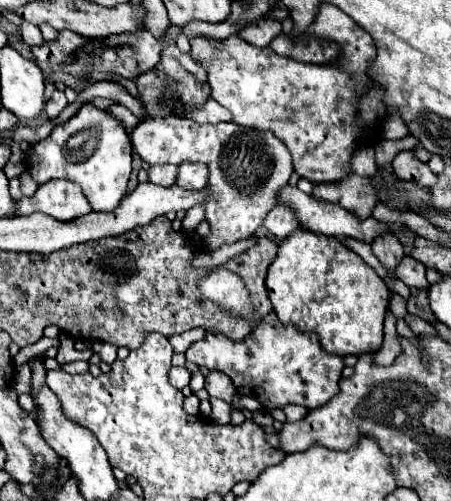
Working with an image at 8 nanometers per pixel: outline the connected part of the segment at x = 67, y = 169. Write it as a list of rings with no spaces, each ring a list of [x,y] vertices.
[[[85,103],[77,115],[57,125],[47,139],[27,151],[27,171],[33,173],[37,185],[51,179],[75,181],[85,189],[93,211],[115,211],[127,193],[131,175],[131,139],[117,119]]]

